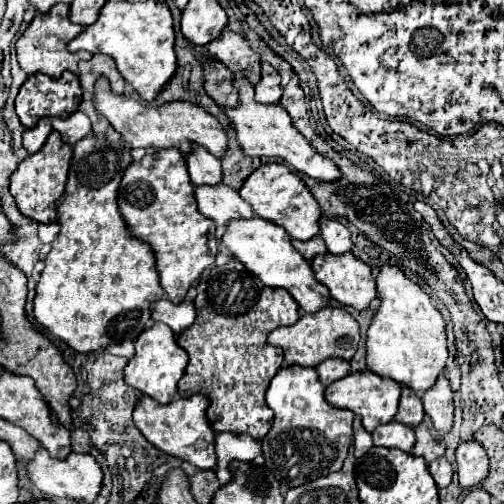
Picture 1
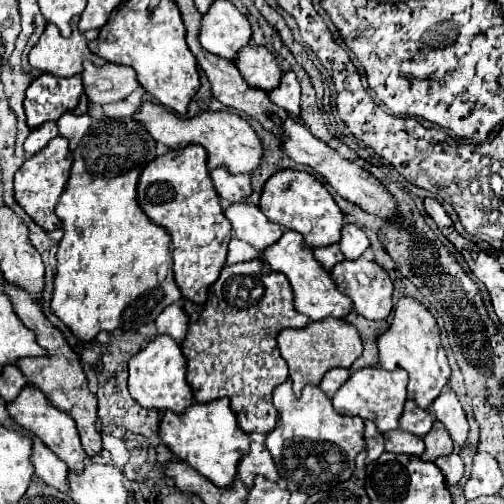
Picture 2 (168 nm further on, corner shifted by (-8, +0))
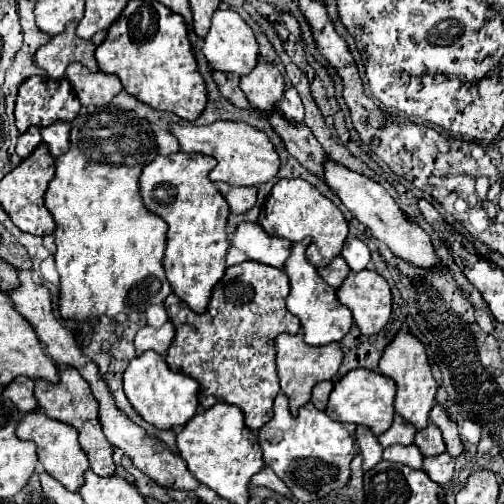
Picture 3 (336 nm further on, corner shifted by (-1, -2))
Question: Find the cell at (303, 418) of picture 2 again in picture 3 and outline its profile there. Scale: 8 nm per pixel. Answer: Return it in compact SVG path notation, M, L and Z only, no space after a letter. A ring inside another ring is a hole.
M321 382L313 388L313 404L299 408L297 418L289 414L287 402L283 398L275 400L273 418L259 430L259 444L263 448L265 464L289 486L291 494L299 502L311 502L315 498L327 496L331 490L343 488L349 482L349 464L355 456L355 426L351 428L343 422L331 420L325 412L333 382Z

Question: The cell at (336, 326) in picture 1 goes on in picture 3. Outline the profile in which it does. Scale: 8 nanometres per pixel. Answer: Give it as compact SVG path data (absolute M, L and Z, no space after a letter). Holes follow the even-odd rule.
M279 334L275 340L277 348L277 376L281 384L281 392L289 398L289 410L295 416L301 406L305 406L311 400L311 390L321 380L331 380L341 364L341 348L339 344L329 346L309 346L303 342L303 334Z

